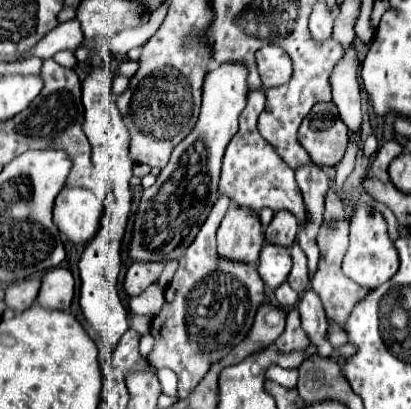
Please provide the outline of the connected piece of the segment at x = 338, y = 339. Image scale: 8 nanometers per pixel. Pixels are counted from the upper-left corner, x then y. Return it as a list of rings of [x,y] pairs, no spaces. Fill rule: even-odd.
[[[330,326],[330,344],[338,350],[340,346],[344,346],[344,344],[348,344],[348,340],[346,340],[346,334],[344,334],[344,330],[340,328],[340,326]]]

